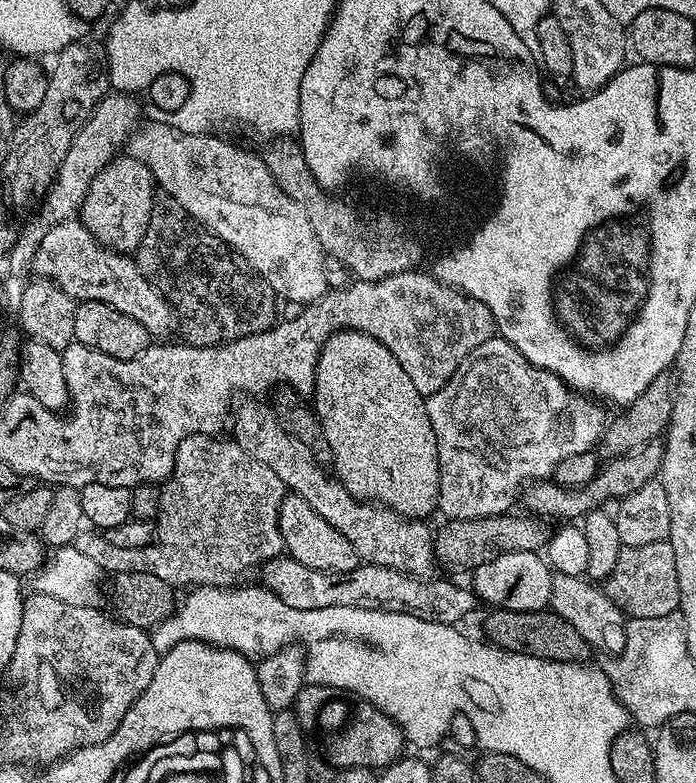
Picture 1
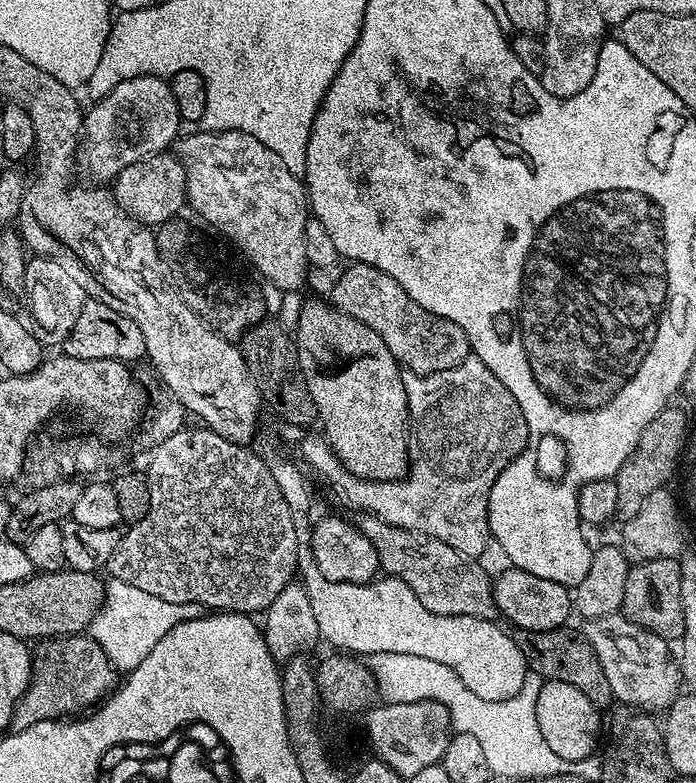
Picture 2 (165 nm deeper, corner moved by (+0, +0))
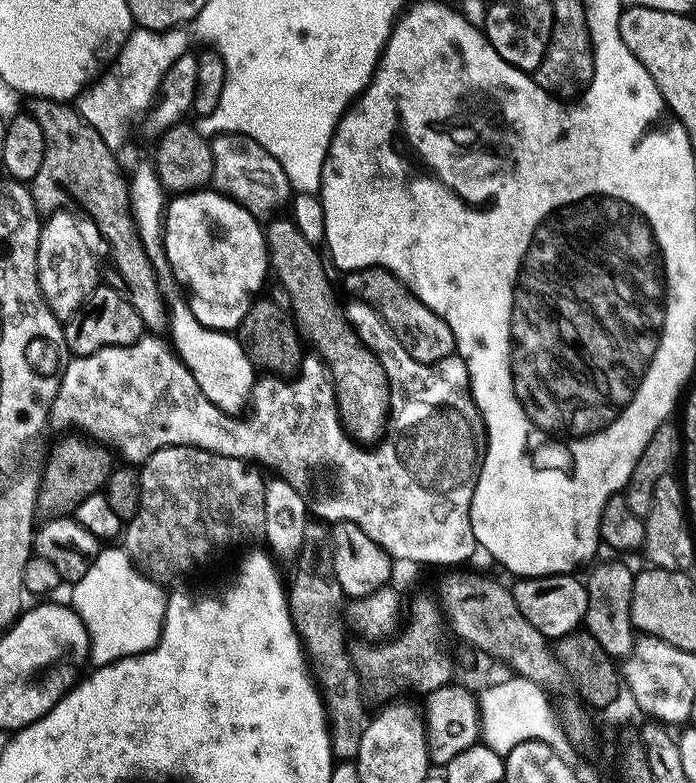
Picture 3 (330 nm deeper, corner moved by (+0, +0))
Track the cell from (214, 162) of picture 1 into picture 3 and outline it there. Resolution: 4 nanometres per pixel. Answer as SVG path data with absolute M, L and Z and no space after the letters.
M226 132L211 137L212 145L212 178L211 183L215 191L223 196L237 200L251 216L257 218L271 217L280 207L289 203L293 195L288 185L286 174L282 166L278 166L276 159L267 152L258 142L238 132Z

